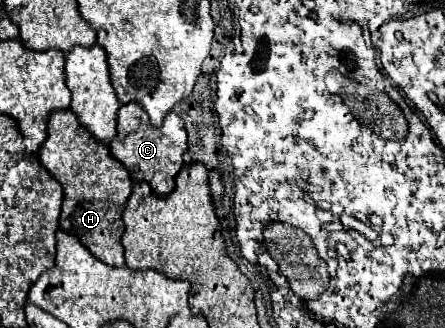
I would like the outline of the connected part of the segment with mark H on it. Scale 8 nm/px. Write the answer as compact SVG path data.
M71 109L51 113L47 133L47 143L39 149L39 161L65 191L59 229L75 235L99 261L111 267L123 267L121 235L125 227L121 215L133 189L127 169L109 155L107 143L99 143L91 137Z

